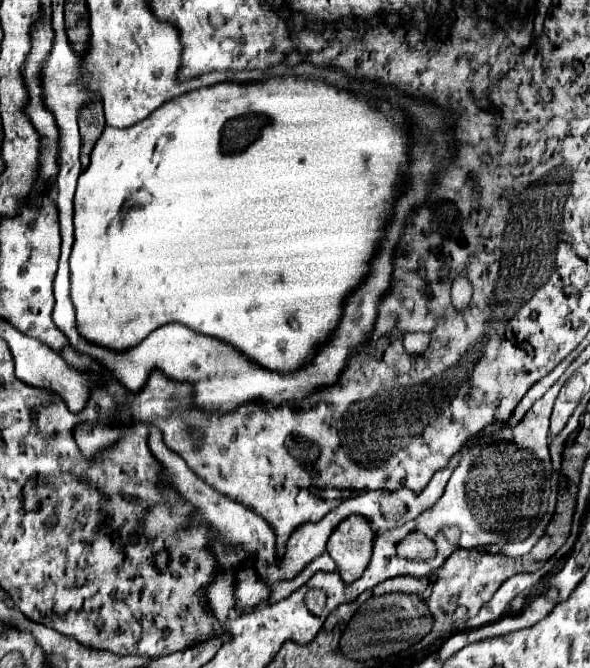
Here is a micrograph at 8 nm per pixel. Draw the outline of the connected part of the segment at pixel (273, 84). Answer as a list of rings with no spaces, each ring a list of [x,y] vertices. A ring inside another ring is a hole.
[[[281,78],[253,86],[221,84],[205,90],[191,90],[181,98],[169,100],[149,118],[131,128],[119,130],[105,126],[93,146],[89,166],[79,176],[75,192],[77,240],[71,252],[71,300],[81,336],[111,350],[127,350],[139,344],[155,328],[179,322],[201,334],[233,344],[269,370],[297,370],[313,356],[317,344],[335,330],[343,300],[365,278],[369,270],[367,264],[377,250],[381,230],[391,212],[391,202],[397,196],[401,172],[407,164],[407,150],[407,126],[399,110],[393,110],[385,102],[377,106],[363,96],[351,96],[331,88],[327,82],[307,82],[301,78]]]

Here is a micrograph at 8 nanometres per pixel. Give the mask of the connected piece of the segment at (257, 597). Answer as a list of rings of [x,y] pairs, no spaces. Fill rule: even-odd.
[[[237,582],[237,612],[255,608],[269,598],[269,586],[263,582]]]

